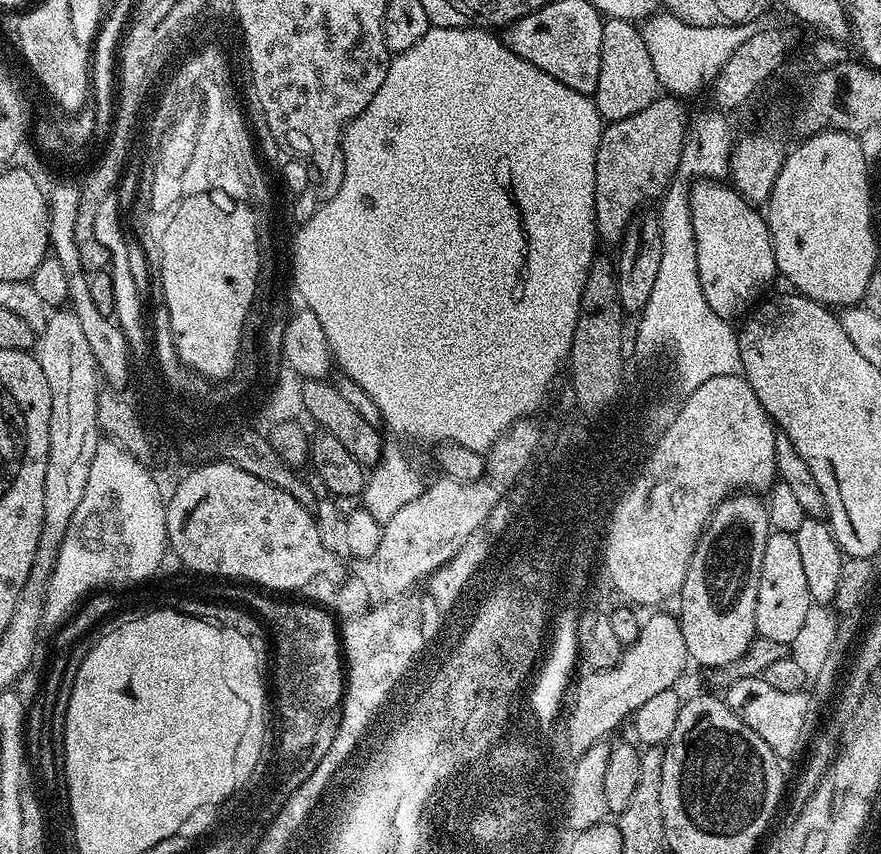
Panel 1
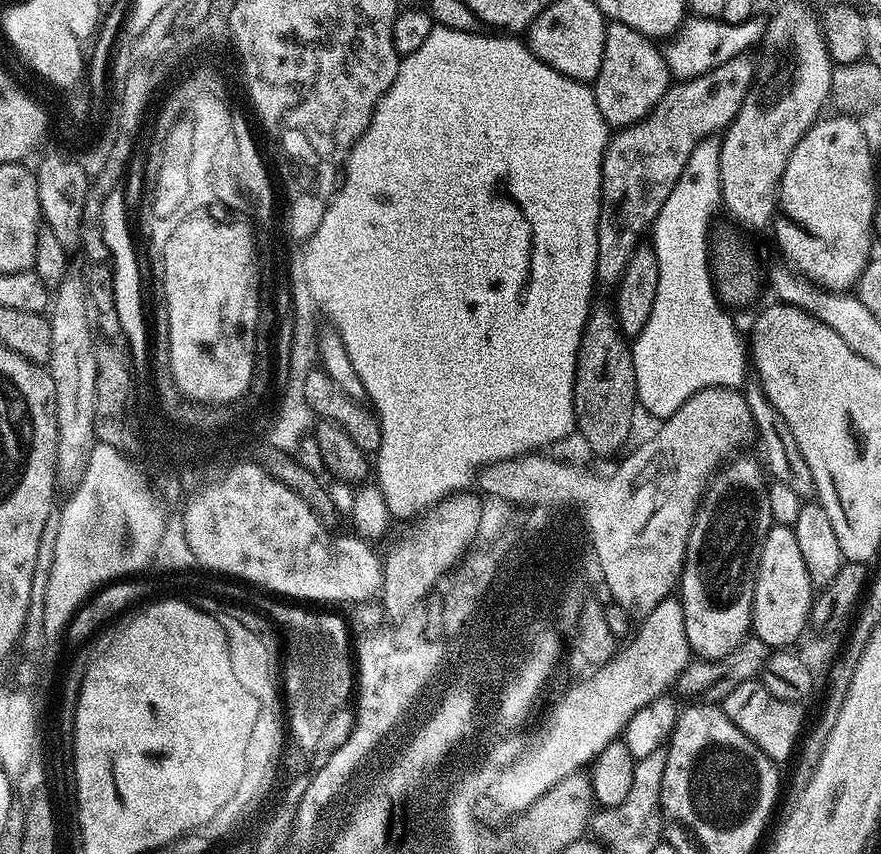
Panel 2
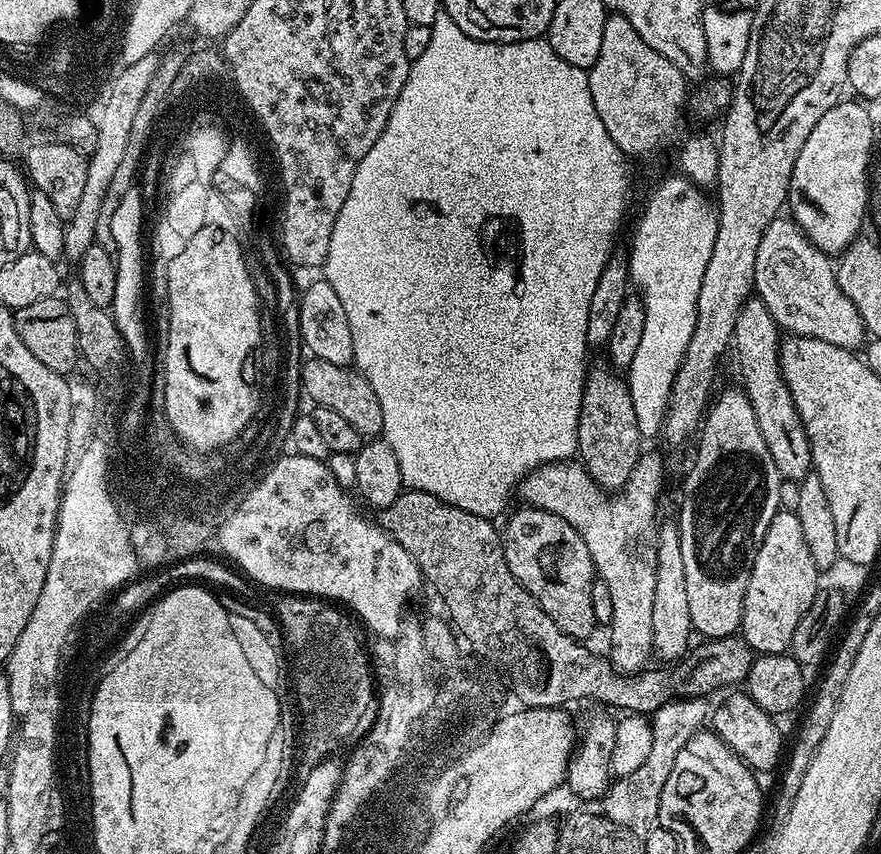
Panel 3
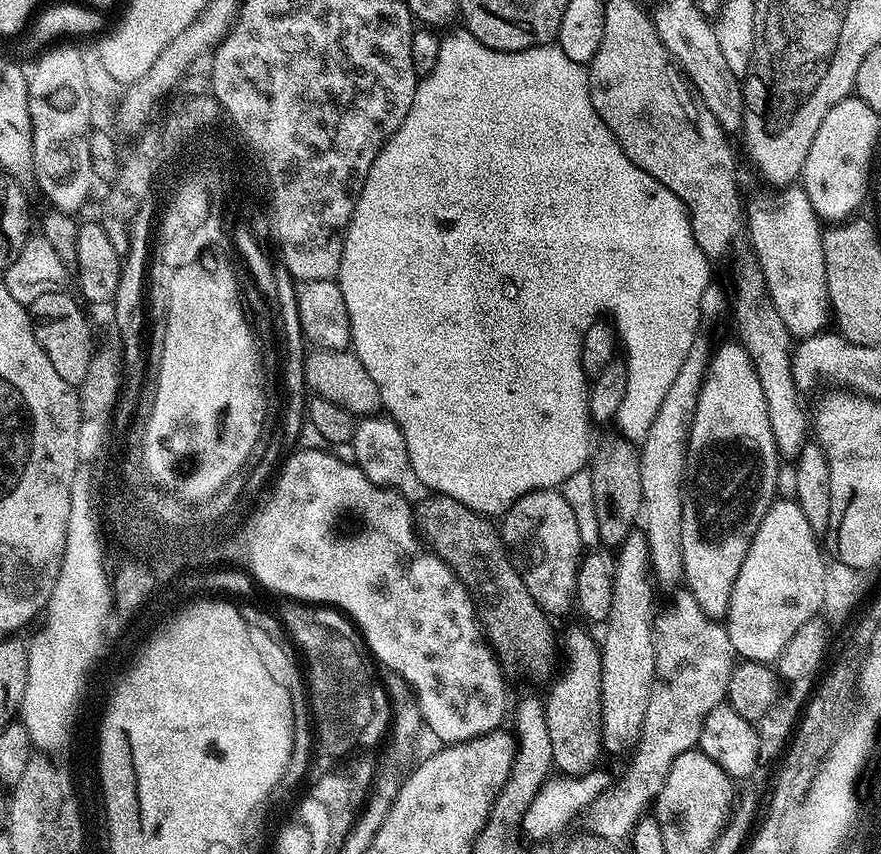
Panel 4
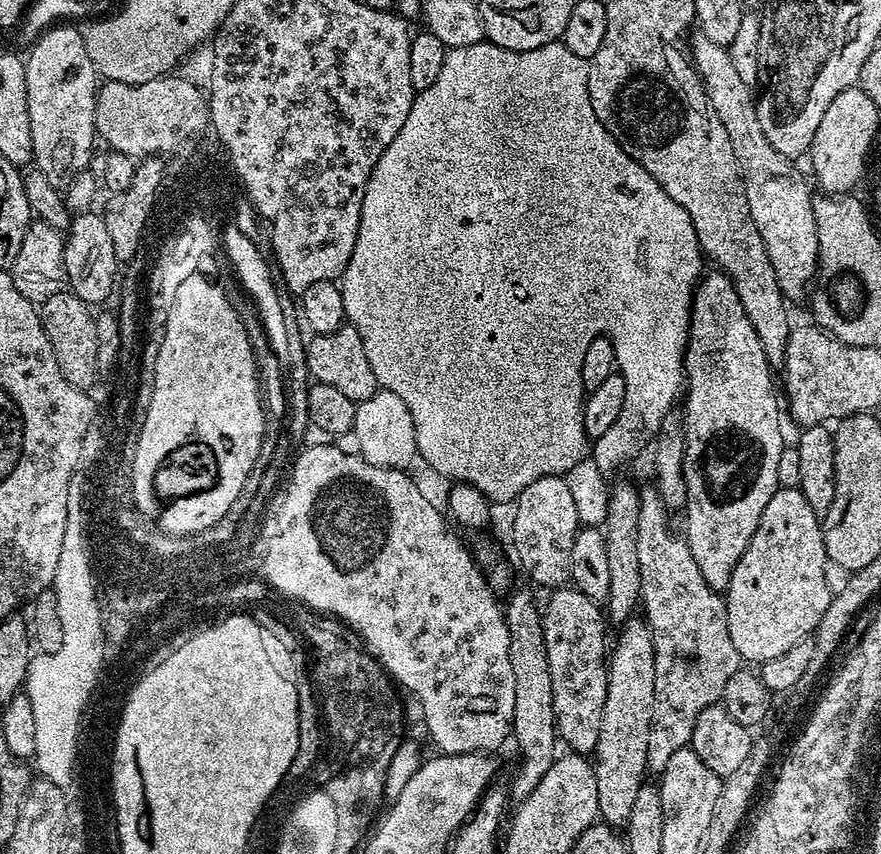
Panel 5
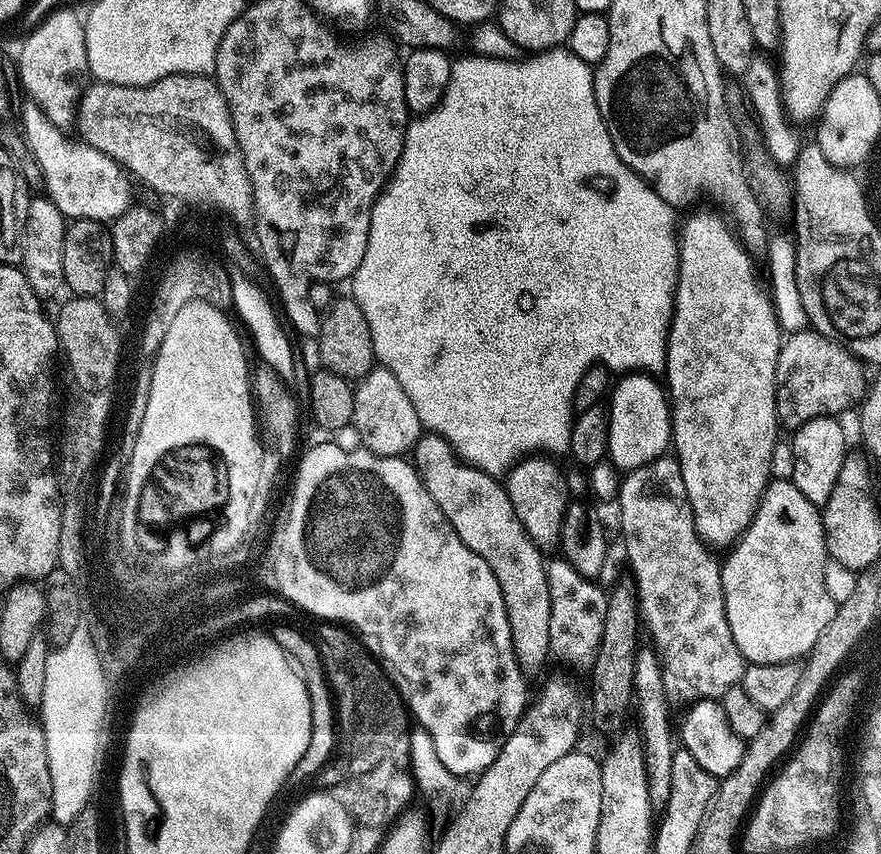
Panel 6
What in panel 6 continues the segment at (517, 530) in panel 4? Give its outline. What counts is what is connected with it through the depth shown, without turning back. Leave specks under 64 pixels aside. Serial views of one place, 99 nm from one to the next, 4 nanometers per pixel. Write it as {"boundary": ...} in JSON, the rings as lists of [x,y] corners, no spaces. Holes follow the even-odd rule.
{"boundary":[[[524,458],[520,463],[512,467],[507,473],[506,487],[508,497],[514,506],[514,514],[518,514],[518,522],[522,522],[524,533],[534,541],[537,548],[547,550],[548,547],[559,545],[560,531],[563,526],[563,518],[570,505],[570,493],[565,480],[565,469],[560,469],[552,460],[540,460],[541,458]]]}

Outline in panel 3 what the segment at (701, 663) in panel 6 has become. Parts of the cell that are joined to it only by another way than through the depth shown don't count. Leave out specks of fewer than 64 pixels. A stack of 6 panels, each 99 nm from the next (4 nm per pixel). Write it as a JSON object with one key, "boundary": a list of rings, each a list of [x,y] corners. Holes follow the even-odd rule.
{"boundary":[[[672,698],[658,711],[651,713],[654,743],[646,762],[642,762],[642,767],[634,770],[634,774],[626,774],[611,781],[616,790],[638,790],[638,804],[642,806],[642,816],[646,810],[646,822],[654,824],[657,821],[658,806],[662,802],[662,786],[666,786],[666,778],[670,778],[670,770],[674,770],[674,762],[682,746],[686,746],[686,742],[690,742],[690,738],[694,738],[694,734],[705,727],[710,716],[708,703],[704,698]]]}

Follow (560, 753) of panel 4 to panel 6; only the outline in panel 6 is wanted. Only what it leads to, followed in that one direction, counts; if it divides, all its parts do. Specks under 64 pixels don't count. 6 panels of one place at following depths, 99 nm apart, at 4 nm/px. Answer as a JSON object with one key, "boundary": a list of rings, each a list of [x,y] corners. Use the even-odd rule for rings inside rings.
{"boundary":[[[563,558],[549,559],[546,564],[546,571],[548,585],[550,586],[550,653],[555,659],[557,656],[562,663],[569,664],[572,668],[591,669],[606,622],[608,592],[605,589],[600,589],[599,583],[595,579],[581,576],[574,566],[568,564]]]}

